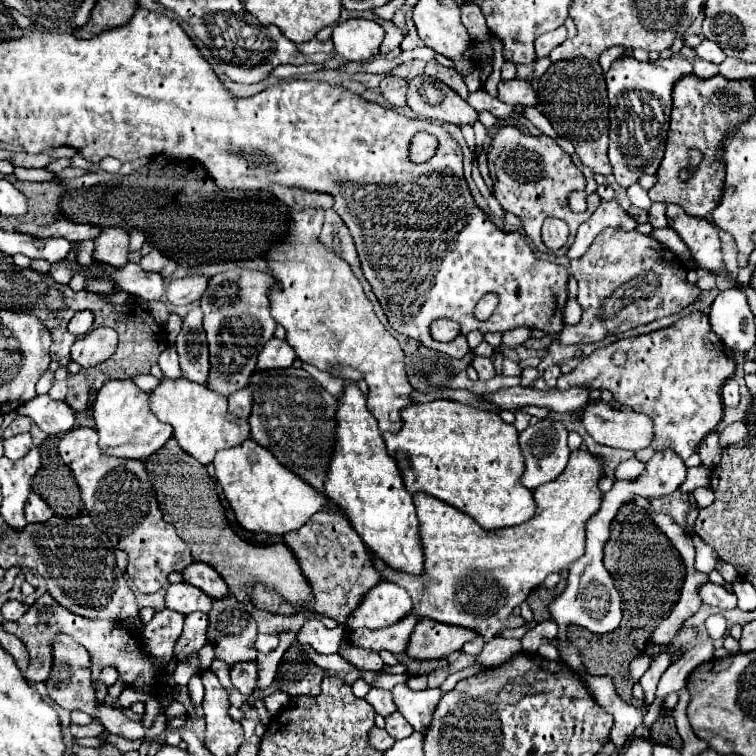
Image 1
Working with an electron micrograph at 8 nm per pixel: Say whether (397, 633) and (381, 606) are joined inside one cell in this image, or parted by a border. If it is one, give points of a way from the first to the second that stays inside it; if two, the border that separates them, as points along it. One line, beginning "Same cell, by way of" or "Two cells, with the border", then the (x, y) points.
Two cells, with the border (362, 628), (371, 629), (371, 631), (377, 631), (378, 628), (387, 628), (392, 626), (392, 624), (399, 623), (401, 619), (405, 619), (413, 611)

